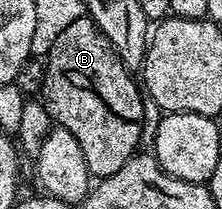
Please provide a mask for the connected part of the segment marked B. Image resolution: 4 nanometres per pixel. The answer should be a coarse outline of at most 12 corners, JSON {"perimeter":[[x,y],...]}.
{"perimeter":[[92,18],[55,36],[40,97],[90,175],[142,145],[142,91]]}

